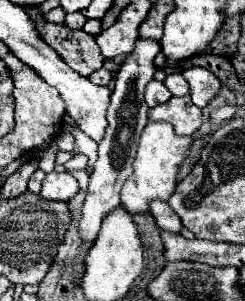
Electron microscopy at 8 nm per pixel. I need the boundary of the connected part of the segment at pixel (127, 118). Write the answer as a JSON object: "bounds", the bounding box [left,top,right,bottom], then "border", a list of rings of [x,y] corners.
{"bounds":[79,39,161,239],"border":[[[137,39],[135,49],[127,55],[127,59],[121,63],[121,69],[115,75],[115,89],[111,93],[111,105],[107,111],[109,127],[105,131],[105,139],[99,143],[99,159],[95,161],[95,169],[89,177],[89,189],[87,199],[83,205],[83,219],[79,223],[79,231],[83,239],[97,239],[97,233],[101,229],[103,217],[121,205],[119,193],[125,181],[133,173],[133,161],[137,155],[137,141],[141,137],[141,131],[147,125],[147,113],[149,107],[145,105],[143,91],[145,85],[153,79],[155,73],[155,57],[161,51],[161,45],[153,39]]]}

